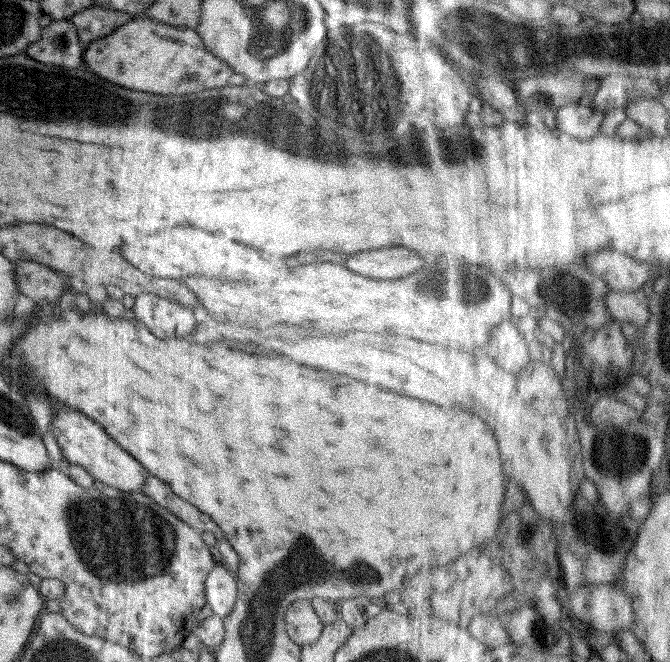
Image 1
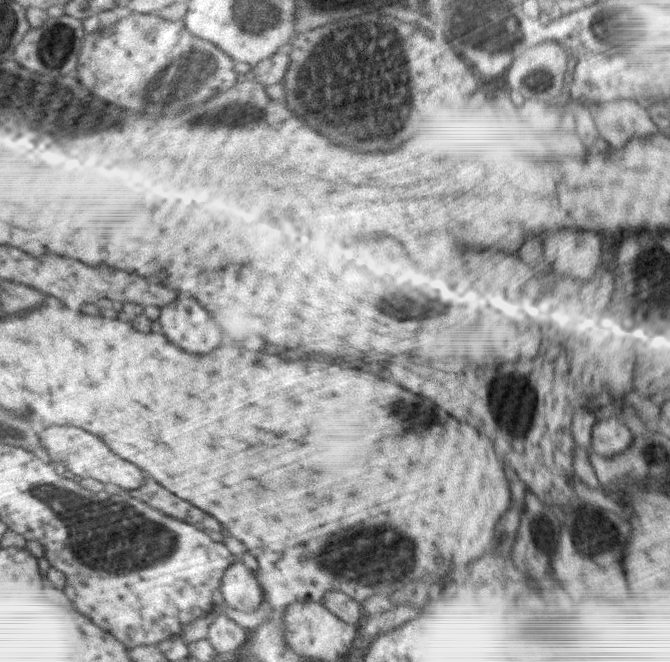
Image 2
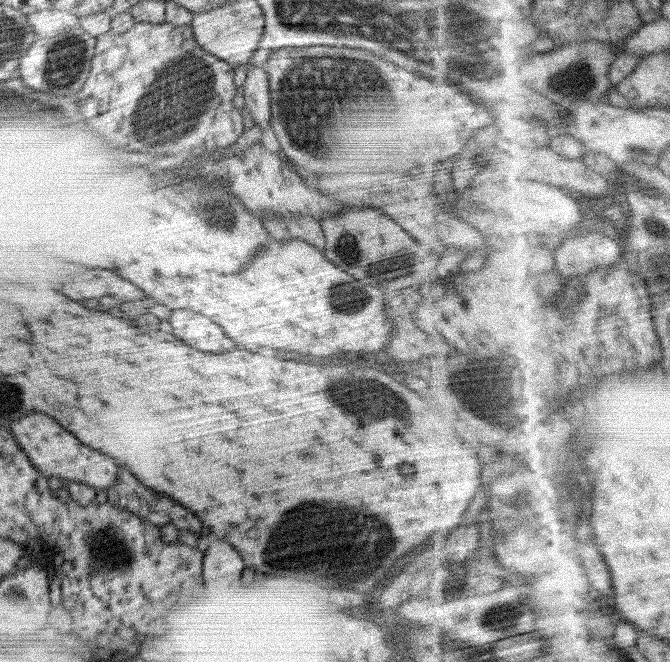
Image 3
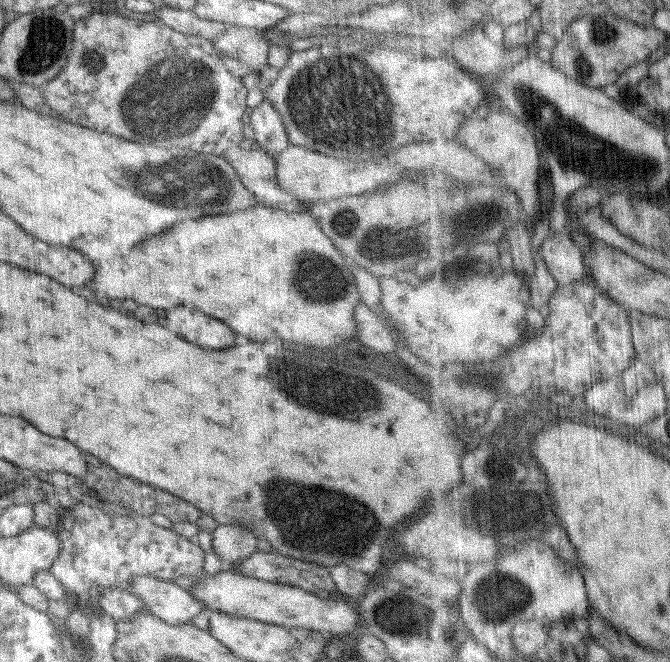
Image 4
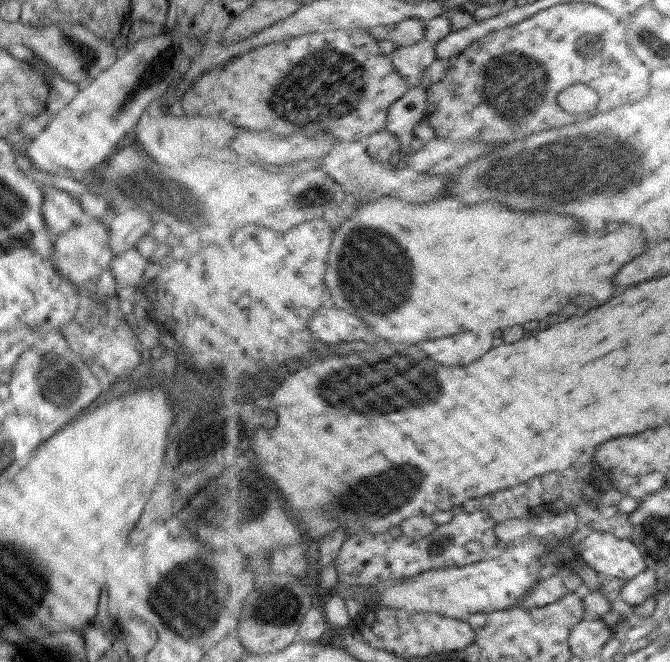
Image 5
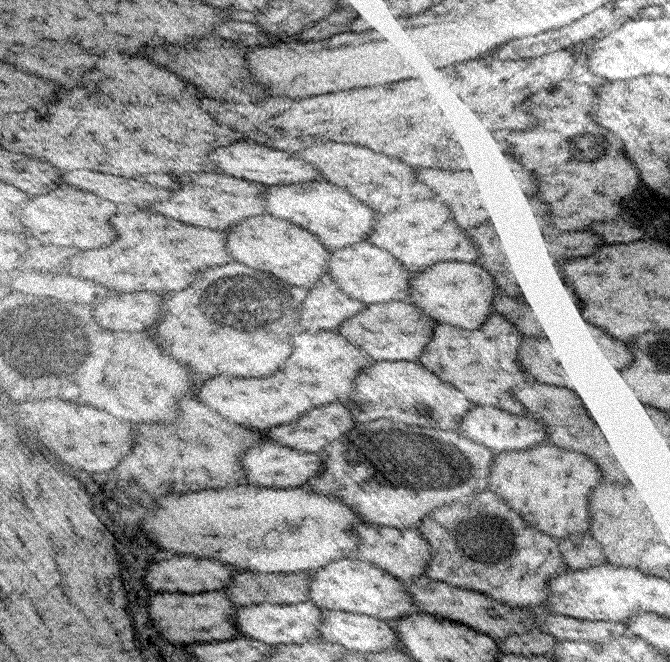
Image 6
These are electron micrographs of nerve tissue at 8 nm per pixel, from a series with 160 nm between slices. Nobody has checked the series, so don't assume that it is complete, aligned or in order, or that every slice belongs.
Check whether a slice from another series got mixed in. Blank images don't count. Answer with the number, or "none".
6

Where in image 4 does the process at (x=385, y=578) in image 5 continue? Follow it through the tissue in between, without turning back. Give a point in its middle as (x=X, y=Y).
(x=264, y=565)

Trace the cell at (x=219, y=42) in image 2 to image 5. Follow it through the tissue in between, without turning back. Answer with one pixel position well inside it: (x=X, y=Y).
(x=411, y=61)

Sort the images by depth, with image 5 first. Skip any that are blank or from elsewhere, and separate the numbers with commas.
5, 4, 3, 2, 1

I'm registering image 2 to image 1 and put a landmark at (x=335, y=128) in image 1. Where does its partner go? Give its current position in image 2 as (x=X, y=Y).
(x=337, y=112)

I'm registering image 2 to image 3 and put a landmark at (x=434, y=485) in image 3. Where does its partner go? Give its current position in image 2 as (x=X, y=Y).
(x=454, y=487)

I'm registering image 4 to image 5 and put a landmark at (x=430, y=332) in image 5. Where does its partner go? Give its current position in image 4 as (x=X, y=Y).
(x=242, y=313)

